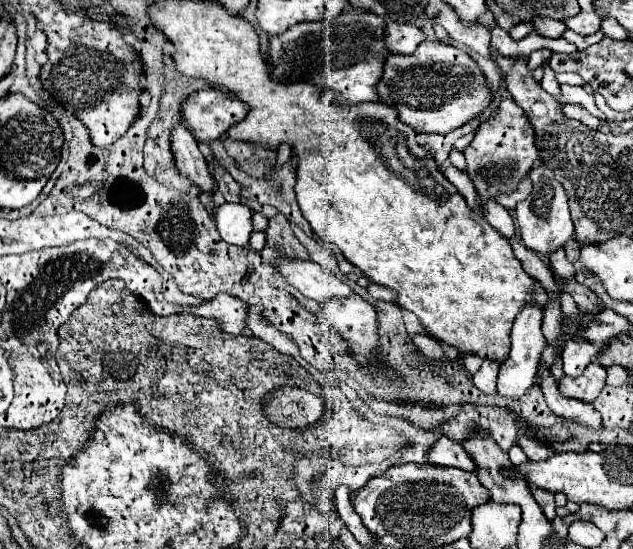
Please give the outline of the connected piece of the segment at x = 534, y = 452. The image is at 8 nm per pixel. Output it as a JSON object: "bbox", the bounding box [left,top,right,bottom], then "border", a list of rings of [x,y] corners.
{"bbox":[517,434,549,460],"border":[[[519,434],[519,438],[517,438],[517,440],[519,440],[519,446],[523,448],[523,452],[527,454],[527,458],[529,458],[529,460],[543,460],[543,458],[549,458],[549,450],[541,448],[541,446],[539,446],[539,442],[537,442],[535,438]]]}

